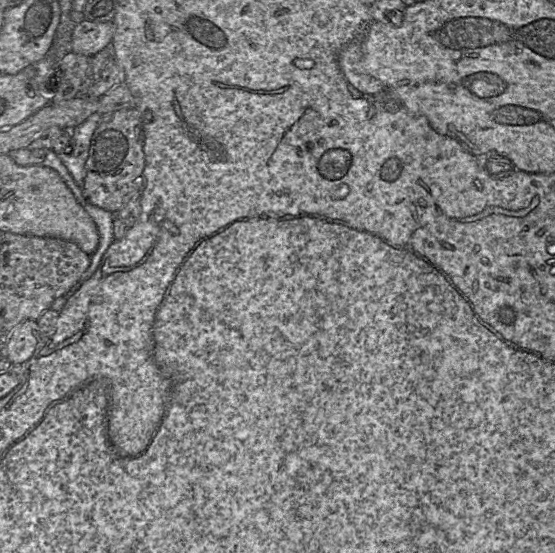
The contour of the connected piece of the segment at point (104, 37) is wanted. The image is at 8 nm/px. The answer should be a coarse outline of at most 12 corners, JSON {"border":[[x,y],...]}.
{"border":[[81,19],[70,51],[92,57],[111,46],[114,24]]}

